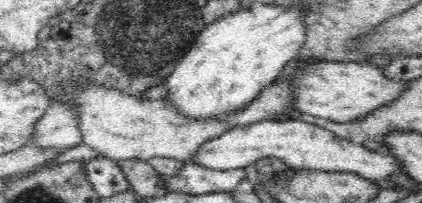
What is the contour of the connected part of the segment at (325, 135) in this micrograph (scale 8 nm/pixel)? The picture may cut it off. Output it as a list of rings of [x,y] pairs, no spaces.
[[[291,117],[285,120],[268,120],[255,122],[253,125],[236,125],[230,130],[223,132],[219,137],[204,142],[204,146],[200,146],[200,150],[191,156],[191,159],[184,161],[184,164],[200,164],[208,167],[210,170],[230,170],[241,168],[244,169],[250,164],[263,164],[267,157],[279,158],[289,167],[300,170],[320,170],[328,172],[348,172],[356,173],[362,178],[383,184],[390,176],[402,174],[402,165],[398,161],[398,157],[389,155],[388,152],[382,150],[372,151],[365,148],[362,144],[354,144],[340,136],[335,136],[330,130],[301,121],[299,118]]]

